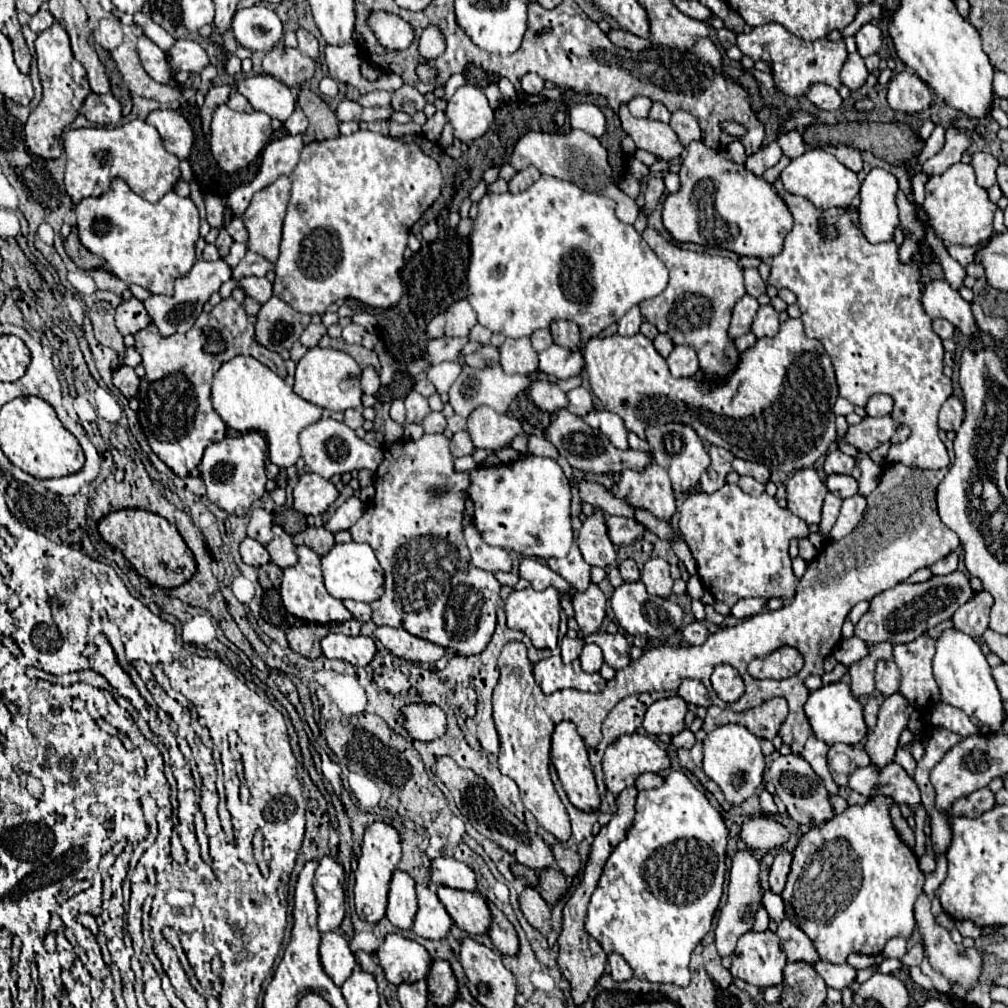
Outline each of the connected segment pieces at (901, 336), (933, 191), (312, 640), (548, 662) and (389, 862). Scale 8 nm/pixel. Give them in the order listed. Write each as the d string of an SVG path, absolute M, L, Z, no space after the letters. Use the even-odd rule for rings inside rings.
M784 194L782 196L784 202L788 202L790 206L790 212L794 216L794 228L790 230L790 234L786 236L784 240L784 250L772 258L772 272L770 272L770 278L768 282L776 288L788 288L796 294L798 298L798 306L800 306L800 312L802 312L802 322L804 322L804 328L806 328L806 334L808 338L816 338L822 342L824 350L828 352L828 356L832 358L832 364L834 364L834 370L836 370L836 380L838 380L838 388L840 388L840 396L844 396L846 400L850 400L852 404L856 406L866 406L866 400L874 394L888 394L892 396L894 400L894 410L892 410L892 418L896 418L900 424L906 424L912 434L906 442L902 444L894 444L890 446L890 452L888 452L888 462L902 462L904 466L910 466L910 468L926 468L926 470L944 470L948 468L950 464L950 458L948 458L948 452L946 452L946 446L940 442L938 438L938 424L936 424L936 418L938 418L938 412L942 408L942 404L952 396L952 384L950 384L950 378L944 376L942 368L944 368L944 348L942 348L942 340L940 336L932 330L932 318L924 312L924 306L922 306L922 294L924 294L924 288L926 288L926 282L922 280L922 262L916 262L916 260L908 260L908 262L900 262L900 256L898 256L898 246L894 240L890 242L878 242L878 244L872 244L866 240L866 236L862 234L860 230L860 220L858 220L858 208L854 206L846 206L846 208L830 208L830 210L822 210L822 208L816 208L810 200L802 198L802 196L794 196L794 194ZM822 226L826 228L834 228L836 230L836 236L834 238L828 238L822 234Z
M954 164L940 176L930 176L926 182L926 202L924 210L930 216L930 224L942 242L962 244L962 246L978 246L986 242L992 234L992 218L996 212L996 204L988 198L988 192L976 184L976 174L970 164Z
M306 624L300 628L290 628L288 630L288 644L290 648L304 656L304 658L318 658L322 654L320 650L320 640L334 632L330 626L322 626L322 624Z
M558 656L544 658L538 664L534 664L534 678L540 684L544 694L552 694L552 692L562 690L562 688L576 688L576 690L588 690L588 692L600 692L604 688L606 680L600 674L588 674L588 672L576 670L574 664L564 664L562 660L554 660L554 658L558 658Z
M374 822L366 826L364 838L360 844L360 854L358 854L358 866L356 866L356 884L354 884L354 900L356 900L356 912L360 920L366 922L378 922L384 916L386 910L386 896L388 896L388 882L392 872L398 868L400 862L400 838L398 832L384 824L384 822Z

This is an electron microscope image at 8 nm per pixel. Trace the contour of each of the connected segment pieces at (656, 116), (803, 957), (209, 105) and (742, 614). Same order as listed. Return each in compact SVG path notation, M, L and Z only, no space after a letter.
M656 102L656 104L652 104L652 110L650 110L648 118L652 118L652 120L660 120L660 122L668 122L668 120L670 120L670 112L666 110L664 104Z
M784 918L778 924L778 938L782 940L782 948L788 956L788 962L814 964L816 960L820 960L819 955L814 950L813 942L788 918Z
M214 84L214 86L208 90L206 100L204 100L204 106L200 108L200 116L202 116L202 128L204 128L206 138L210 136L210 120L212 120L214 110L216 110L220 104L226 104L226 102L228 102L230 92L232 92L232 88L230 88L228 84Z
M746 598L746 600L740 600L740 602L736 602L732 606L732 616L740 618L740 620L742 618L750 618L754 614L760 614L764 610L764 604L766 604L766 600L762 600L762 598Z

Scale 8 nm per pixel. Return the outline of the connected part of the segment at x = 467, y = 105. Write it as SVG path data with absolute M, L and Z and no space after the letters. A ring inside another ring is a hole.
M464 84L448 100L448 122L454 128L454 138L470 142L486 134L494 122L494 110L490 108L484 92L472 84Z

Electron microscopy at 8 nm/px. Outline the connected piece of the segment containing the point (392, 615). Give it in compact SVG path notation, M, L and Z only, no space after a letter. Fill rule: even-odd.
M424 434L420 440L398 440L394 444L386 444L384 460L376 470L376 496L372 506L364 510L362 518L350 528L350 534L354 542L366 542L372 546L384 570L384 594L376 602L370 602L372 622L376 626L402 628L458 656L478 656L494 634L500 584L492 572L474 568L470 564L470 552L462 532L468 474L454 472L454 456L450 454L448 446L450 440L444 434ZM434 486L446 486L446 492L438 498L432 498L428 488Z

